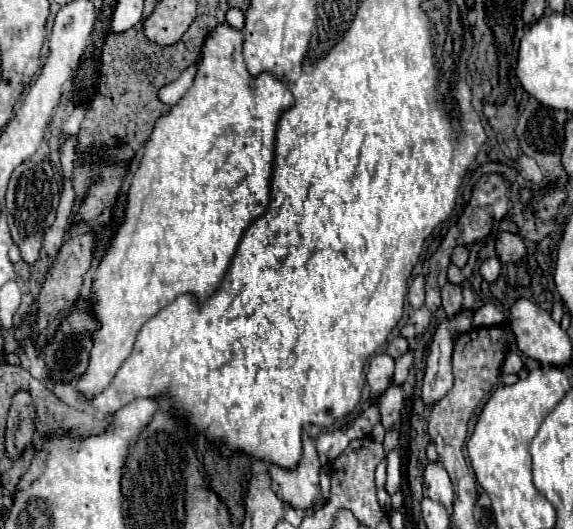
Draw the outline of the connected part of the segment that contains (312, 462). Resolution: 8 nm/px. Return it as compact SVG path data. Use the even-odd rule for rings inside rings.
M303 432L303 456L293 470L281 468L277 464L267 464L271 472L271 488L279 494L279 498L297 508L305 510L319 498L319 456L313 440Z

